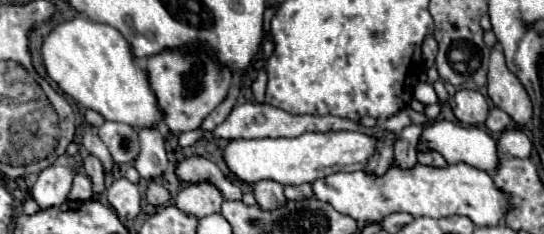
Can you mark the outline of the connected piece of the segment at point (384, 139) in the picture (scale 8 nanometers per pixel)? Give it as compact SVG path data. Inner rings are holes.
M377 133L379 145L377 145L377 155L371 157L371 161L365 167L367 175L385 175L387 169L393 163L393 141L395 135L391 133Z

